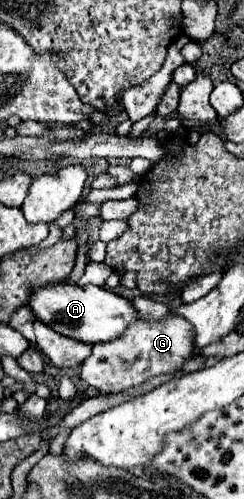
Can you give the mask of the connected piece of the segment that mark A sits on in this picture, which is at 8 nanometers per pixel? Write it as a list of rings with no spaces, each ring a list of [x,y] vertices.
[[[66,281],[48,283],[44,287],[32,289],[28,307],[32,309],[36,319],[42,321],[44,325],[52,327],[60,335],[66,335],[70,339],[76,339],[76,341],[82,341],[88,345],[120,337],[122,331],[132,321],[138,319],[138,315],[128,299],[124,299],[104,287],[98,287],[98,285],[78,287],[78,285],[70,285]]]

